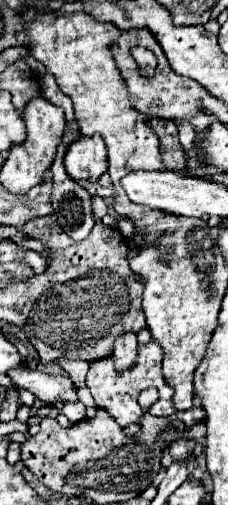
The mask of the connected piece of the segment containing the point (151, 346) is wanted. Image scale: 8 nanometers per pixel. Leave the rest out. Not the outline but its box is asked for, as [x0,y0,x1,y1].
[86,340,176,428]

